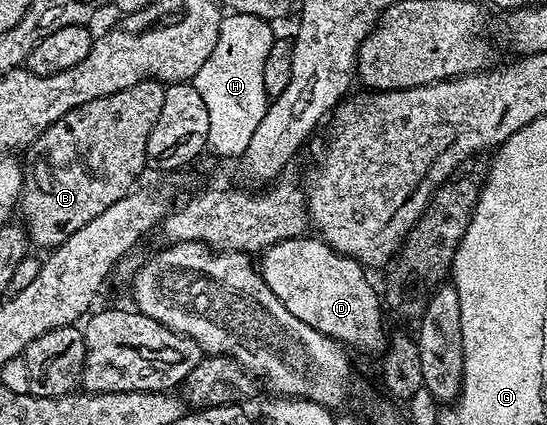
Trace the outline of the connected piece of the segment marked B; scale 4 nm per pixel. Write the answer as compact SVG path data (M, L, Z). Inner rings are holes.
M145 80L134 84L134 88L90 100L90 104L66 112L66 116L54 120L54 124L36 138L27 151L28 162L24 166L24 183L18 203L18 214L24 217L22 225L28 231L33 247L61 246L67 238L74 236L74 232L78 232L78 228L86 228L94 216L102 216L110 204L118 204L118 200L132 193L144 166L149 165L146 144L158 120L158 112L162 112L163 99L164 86L155 80Z

